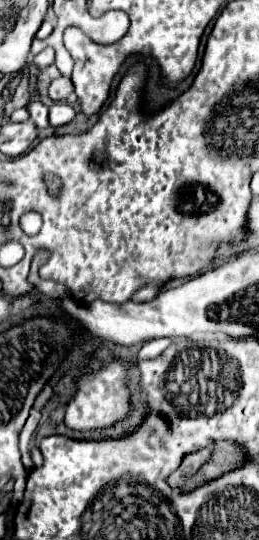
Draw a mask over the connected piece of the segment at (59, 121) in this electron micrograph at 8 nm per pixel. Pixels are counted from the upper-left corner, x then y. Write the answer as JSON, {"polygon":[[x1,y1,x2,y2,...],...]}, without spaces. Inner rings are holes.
{"polygon":[[67,102,53,104,49,110,49,124,51,126,63,126,75,118,75,110]]}

